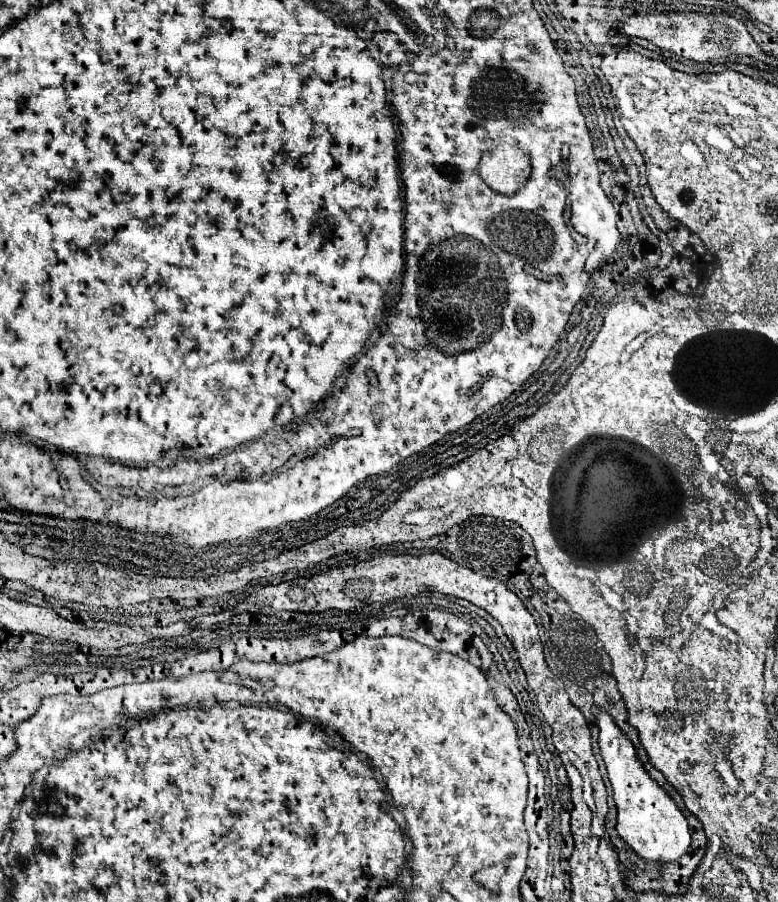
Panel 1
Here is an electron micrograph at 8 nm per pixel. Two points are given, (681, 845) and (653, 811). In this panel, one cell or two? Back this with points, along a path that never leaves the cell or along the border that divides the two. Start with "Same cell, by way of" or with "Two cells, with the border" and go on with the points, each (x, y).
Same cell, by way of (681, 835)

